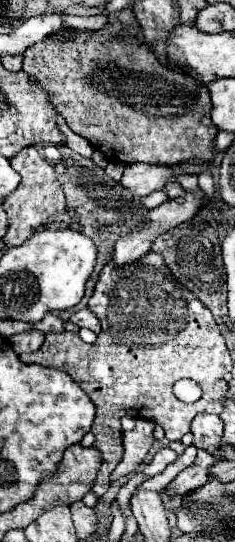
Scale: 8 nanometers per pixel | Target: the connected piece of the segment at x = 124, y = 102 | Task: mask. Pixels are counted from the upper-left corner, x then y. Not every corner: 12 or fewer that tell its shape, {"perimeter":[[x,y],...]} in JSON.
{"perimeter":[[59,30],[35,76],[109,162],[213,162],[209,88],[139,40]]}

